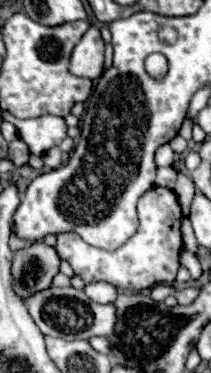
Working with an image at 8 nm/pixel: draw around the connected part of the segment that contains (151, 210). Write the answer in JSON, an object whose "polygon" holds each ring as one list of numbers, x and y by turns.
{"polygon":[[156,186,140,198,140,226,136,234,118,250,108,252,94,248,86,244,78,234,68,232,58,236,56,252,60,254,60,258,68,260,68,264,74,268,74,274,78,274,84,282,104,280,116,286,118,290,146,290,158,282,168,284,174,282,176,272,180,268,178,262,178,254,182,248,180,224,182,224,182,212,176,194,168,188]]}

